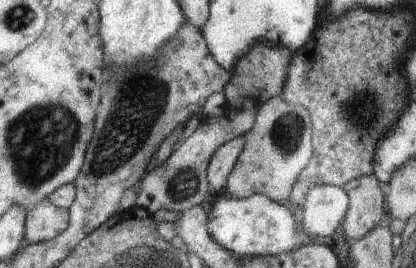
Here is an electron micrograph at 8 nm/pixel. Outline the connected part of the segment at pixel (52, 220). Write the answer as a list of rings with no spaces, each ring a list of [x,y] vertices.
[[[47,199],[28,213],[27,242],[52,241],[69,228],[70,222],[71,211]]]

